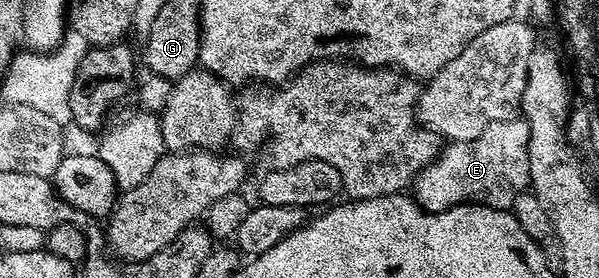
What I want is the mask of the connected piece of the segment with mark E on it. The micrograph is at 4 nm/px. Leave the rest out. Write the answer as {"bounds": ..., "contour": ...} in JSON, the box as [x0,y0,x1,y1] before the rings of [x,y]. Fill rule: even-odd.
{"bounds":[411,121,529,213],"contour":[[[496,121],[475,140],[448,143],[436,161],[416,175],[411,190],[414,201],[426,213],[441,213],[466,204],[510,209],[518,195],[528,189],[529,178],[529,143],[513,146],[513,162],[509,162],[509,126],[504,126],[503,121]],[[501,130],[505,130],[505,170],[501,170]]]}

